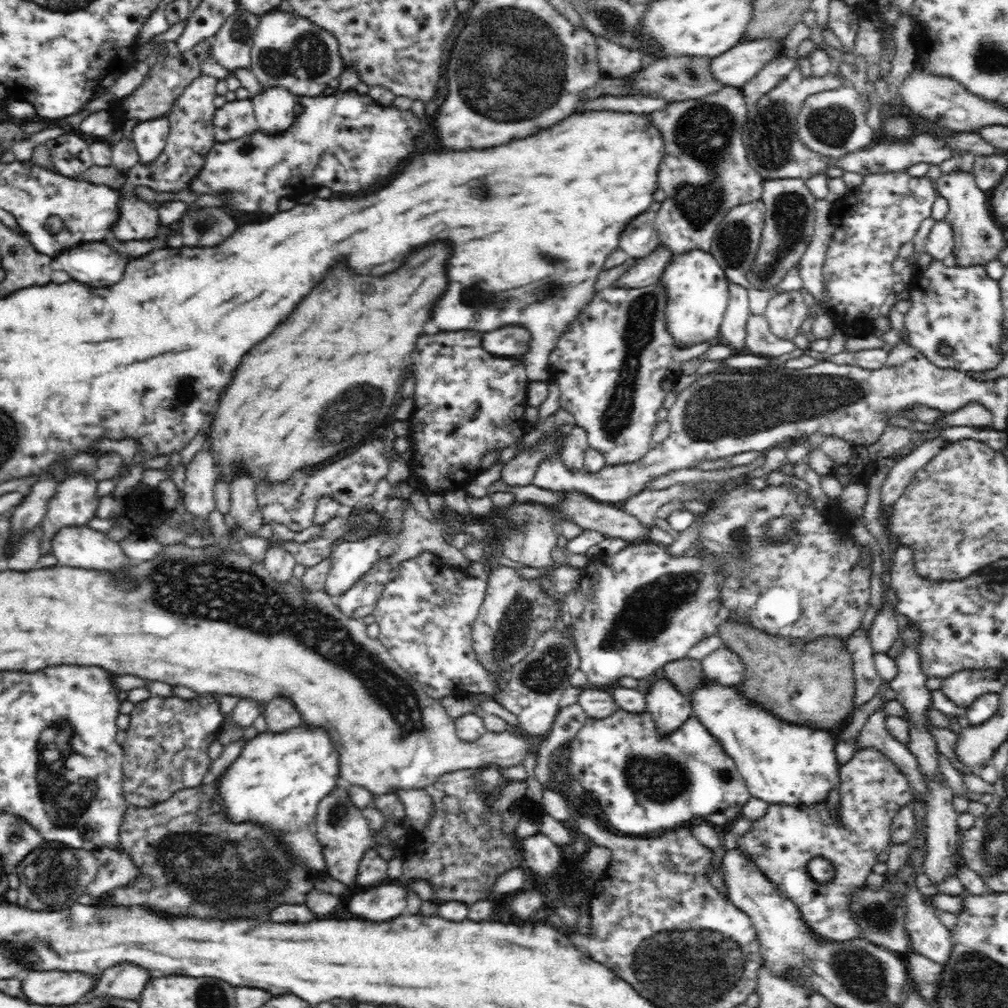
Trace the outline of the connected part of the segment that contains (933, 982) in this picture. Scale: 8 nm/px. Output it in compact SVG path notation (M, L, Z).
M909 951L904 957L911 985L917 984L924 998L935 1000L943 965L916 952Z

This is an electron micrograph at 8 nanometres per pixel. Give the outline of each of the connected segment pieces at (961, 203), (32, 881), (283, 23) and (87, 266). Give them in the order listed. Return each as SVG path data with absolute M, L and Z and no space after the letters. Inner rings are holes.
M957 168L950 174L940 176L935 181L935 187L937 194L946 198L950 207L945 220L953 230L955 266L986 266L988 262L998 259L1007 242L1004 240L1003 229L993 219L988 204L989 193L977 186L973 172L964 173Z
M43 841L37 849L34 849L18 866L17 876L20 876L20 888L18 888L18 906L26 906L30 910L58 910L68 909L74 898L70 898L72 892L82 894L98 873L100 862L88 850L71 849L61 842Z
M275 10L261 15L253 34L251 63L249 68L260 81L260 86L281 86L296 96L320 96L328 88L328 82L342 74L343 60L338 53L337 39L310 19L297 15L293 10Z
M103 241L70 248L53 259L55 267L88 286L110 286L122 280L124 266L131 256L116 251Z

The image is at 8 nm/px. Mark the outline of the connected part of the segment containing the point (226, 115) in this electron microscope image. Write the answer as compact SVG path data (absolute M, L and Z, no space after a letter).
M250 98L226 102L216 110L213 125L216 143L234 141L259 130Z

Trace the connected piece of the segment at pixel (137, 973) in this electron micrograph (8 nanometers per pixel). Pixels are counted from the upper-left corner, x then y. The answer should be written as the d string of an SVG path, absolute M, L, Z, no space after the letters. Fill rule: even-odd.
M130 963L112 966L102 973L87 997L138 1000L150 978L150 971Z

